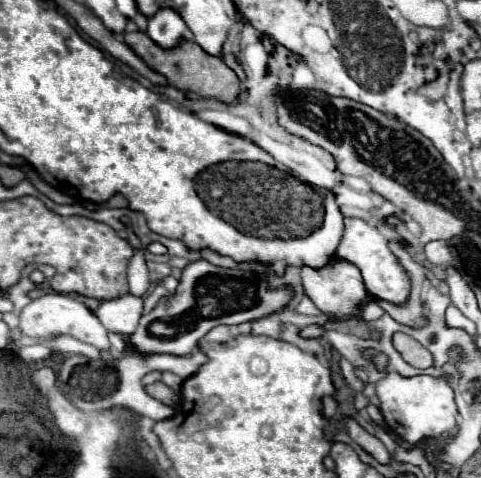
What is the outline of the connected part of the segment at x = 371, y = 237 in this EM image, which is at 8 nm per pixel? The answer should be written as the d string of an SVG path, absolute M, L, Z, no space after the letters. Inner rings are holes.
M344 219L344 225L346 231L338 249L334 251L334 257L344 259L360 269L366 293L370 297L380 301L390 301L394 305L404 305L410 295L410 279L402 269L402 265L398 263L398 259L394 257L394 253L390 251L388 239L378 231L378 227L372 227L362 219Z

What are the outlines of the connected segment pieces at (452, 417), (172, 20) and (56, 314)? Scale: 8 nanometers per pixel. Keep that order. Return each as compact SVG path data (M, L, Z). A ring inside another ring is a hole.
M388 373L382 381L376 383L376 395L380 399L380 411L386 425L410 445L418 445L426 439L436 439L456 427L458 409L454 403L454 391L446 379L436 379L430 375L406 379L398 373Z
M160 9L152 19L148 19L148 37L162 49L174 49L180 41L190 39L186 23L172 9Z
M46 293L38 299L34 299L30 305L26 305L20 313L20 331L24 335L30 337L56 337L56 335L72 335L84 343L90 343L98 349L108 349L108 331L104 331L104 325L96 319L96 315L92 313L92 319L88 319L88 323L84 323L84 319L78 317L78 313L84 309L88 309L84 303L62 295L62 293Z

